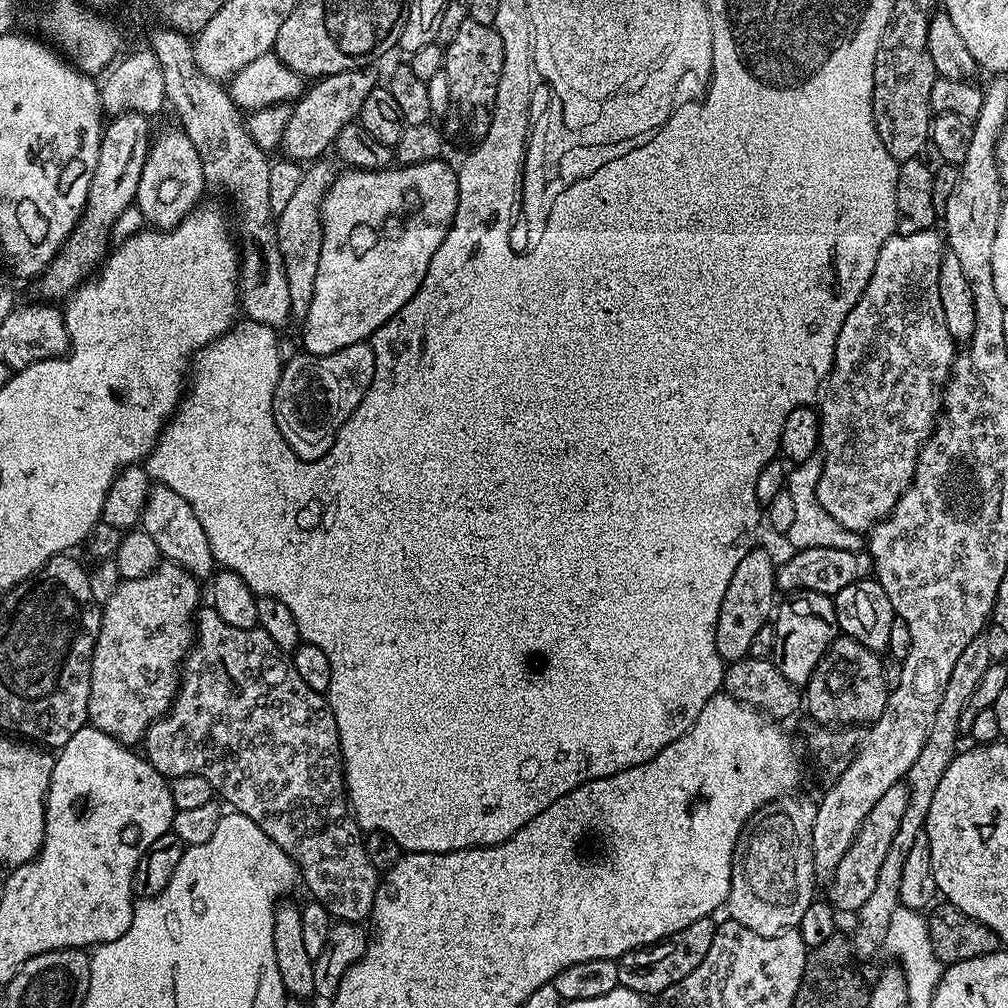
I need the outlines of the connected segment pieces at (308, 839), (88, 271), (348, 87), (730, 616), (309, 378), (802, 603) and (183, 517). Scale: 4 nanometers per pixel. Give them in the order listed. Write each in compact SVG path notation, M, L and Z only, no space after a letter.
M204 606L196 613L194 643L182 665L180 689L176 692L176 699L172 701L172 707L167 714L148 727L148 732L142 741L142 752L148 763L154 766L154 770L158 770L166 778L182 774L198 774L206 778L206 782L210 782L213 793L218 794L225 805L228 803L229 809L238 811L253 820L295 862L299 879L302 884L304 880L309 894L312 895L309 897L315 903L321 904L337 921L364 922L372 915L378 873L364 849L362 829L356 817L352 815L352 809L348 807L348 793L344 787L344 761L340 759L341 745L335 711L328 707L327 699L321 693L310 690L310 686L302 682L298 670L294 670L289 653L283 652L274 642L274 638L270 638L270 634L266 634L258 626L254 628L230 626L230 622L222 622L215 608Z
M123 112L111 117L103 125L98 146L98 166L94 166L94 178L88 195L88 205L76 223L76 229L38 277L40 292L45 301L67 298L89 279L104 262L110 251L108 235L116 219L129 207L133 207L138 194L138 178L142 178L142 166L146 166L146 154L150 143L149 117L142 112Z
M373 69L339 72L315 81L301 93L289 111L286 129L280 139L281 153L299 163L314 162L323 157L335 143L342 126L353 123L360 115L362 103L370 91L378 86Z
M754 546L738 562L734 570L734 578L730 578L730 586L726 586L726 598L722 598L722 606L718 610L718 622L716 623L716 653L725 662L742 660L749 655L754 642L754 634L762 630L764 624L769 623L774 612L774 600L772 595L777 595L776 587L777 565L772 564L772 556L763 552L760 546Z
M371 343L346 346L334 354L299 354L283 361L272 399L274 422L285 442L303 460L317 460L330 450L338 430L354 414L374 378L374 350Z
M797 592L779 601L774 612L774 663L776 669L797 686L807 685L814 666L826 654L826 650L836 641L836 605L833 597L817 592Z
M156 482L149 487L139 527L143 528L146 534L150 534L154 542L158 542L158 550L165 561L182 566L191 576L197 578L213 575L214 561L206 530L202 530L202 522L198 522L198 514L194 514L190 502L186 502L182 494L174 494L170 486Z

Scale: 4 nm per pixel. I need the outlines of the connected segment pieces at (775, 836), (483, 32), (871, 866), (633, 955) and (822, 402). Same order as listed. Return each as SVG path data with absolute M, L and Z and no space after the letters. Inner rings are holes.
M800 795L779 796L777 800L762 805L744 825L732 855L732 877L726 912L731 919L746 926L746 930L754 930L754 934L777 936L779 932L799 929L802 914L806 914L806 906L810 906L814 899L812 891L818 883L816 867L812 861L817 801L807 800Z
M466 19L462 22L462 26L458 26L458 34L454 34L452 41L444 48L443 69L449 78L450 98L449 108L442 117L442 131L449 141L457 140L460 144L475 146L482 138L486 138L486 134L490 130L492 111L496 105L498 78L502 78L503 57L502 38L498 38L493 25Z
M901 782L890 786L882 798L878 798L878 806L870 810L864 825L858 830L850 850L842 854L842 862L834 870L830 878L832 884L826 893L837 913L855 914L860 911L862 902L870 898L871 891L874 890L875 883L878 882L878 870L882 870L882 862L886 859L887 852L890 851L890 842L894 842L894 834L898 834L898 822L902 822L902 814L906 814L906 802L910 802L907 783Z
M712 918L690 922L690 926L670 934L665 940L655 940L652 944L644 944L640 948L622 954L616 960L620 987L634 990L645 998L659 997L667 988L682 982L686 974L698 970L698 962L706 958L706 954L710 951L710 942L714 942L716 925L717 921Z
M935 227L918 230L918 234L891 236L878 254L874 274L862 298L858 298L854 310L846 314L842 336L845 341L852 340L852 344L841 342L836 345L832 373L828 375L818 400L818 452L824 457L824 465L822 478L818 478L816 497L822 510L826 510L830 518L842 522L848 530L867 533L879 520L892 515L900 495L912 483L920 449L936 427L942 396L939 391L931 392L928 388L941 383L940 372L936 368L947 369L950 364L944 356L932 356L932 347L936 344L932 335L936 328L938 332L937 321L941 319L938 276L945 251L945 237ZM912 336L920 340L921 358L929 359L928 364L932 367L929 372L924 368L916 372L916 344Z

